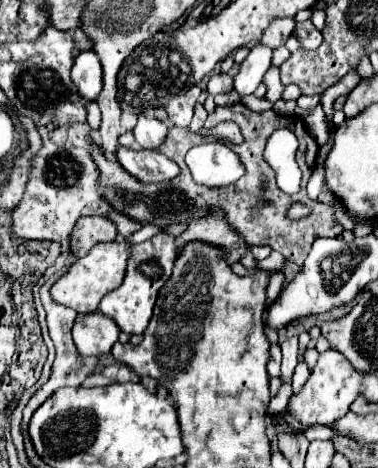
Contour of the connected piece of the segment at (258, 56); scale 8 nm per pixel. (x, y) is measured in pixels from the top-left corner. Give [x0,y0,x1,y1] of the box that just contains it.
[235,44,273,96]

